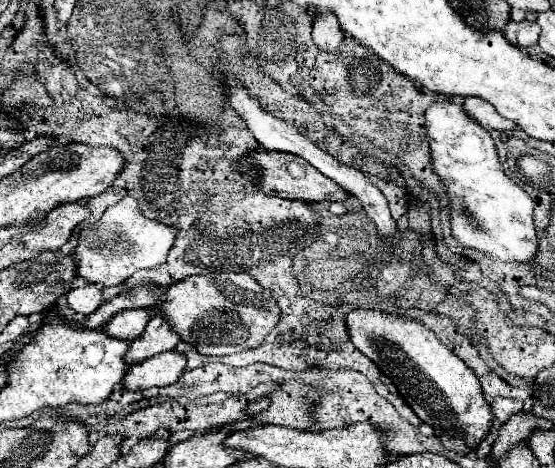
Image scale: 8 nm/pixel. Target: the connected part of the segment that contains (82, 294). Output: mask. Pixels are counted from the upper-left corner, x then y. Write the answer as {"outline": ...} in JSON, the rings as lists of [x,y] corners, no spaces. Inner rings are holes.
{"outline":[[[89,283],[85,287],[79,287],[79,289],[71,289],[65,297],[67,297],[69,307],[83,317],[91,315],[101,305],[101,289],[93,283]]]}

